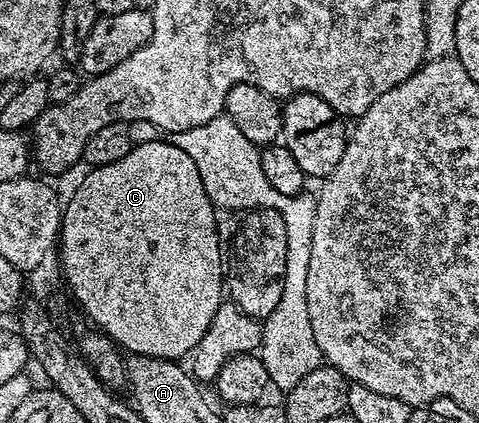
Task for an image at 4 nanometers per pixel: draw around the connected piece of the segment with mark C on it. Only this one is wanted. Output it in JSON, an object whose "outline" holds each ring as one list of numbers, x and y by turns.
{"outline":[[168,139,149,140,146,144,141,142,134,143,132,150,127,154,127,158,121,158,119,162,113,162,111,166,99,166,98,168,89,168,86,171,85,181,78,186,73,192,73,197,70,198,69,204,64,205,61,213,61,230,59,233,59,252,61,248,61,268,65,271,65,284,68,295,71,297,72,303,77,304,83,311,89,315,88,323,96,326,105,335,109,336,117,345,118,349,124,350,126,353,135,356,150,356,151,358,159,358,160,360,171,360,174,362,180,361,180,356,188,357,196,348,197,343,207,334,207,328,211,326,211,320,215,318,215,312,219,310,219,306,223,303,223,256,221,260,221,236,217,233,217,216,212,202,209,200,207,190,203,186,203,178,199,178,199,166,195,166,195,162,191,162,191,158,187,158,187,154,183,154,183,150,179,150,179,146,169,143]]}

